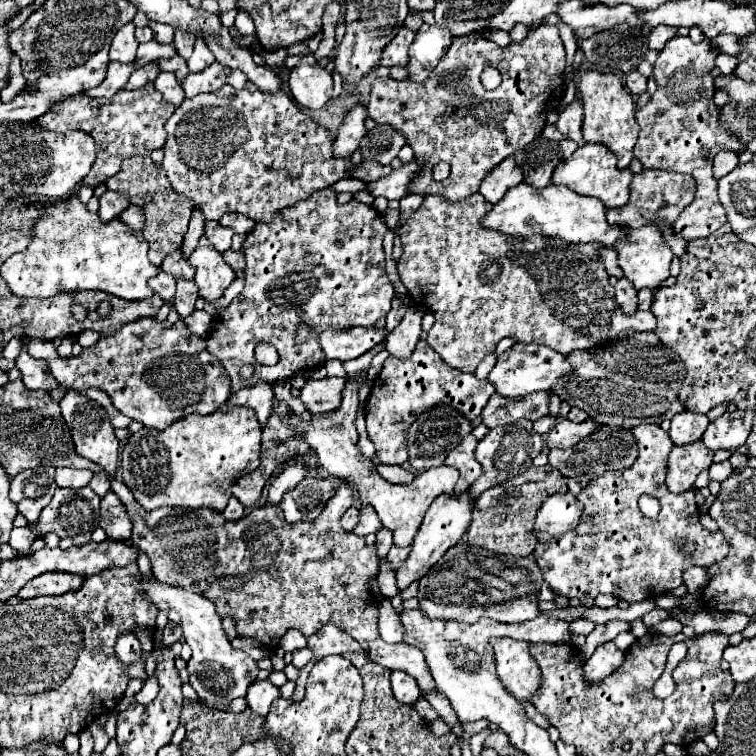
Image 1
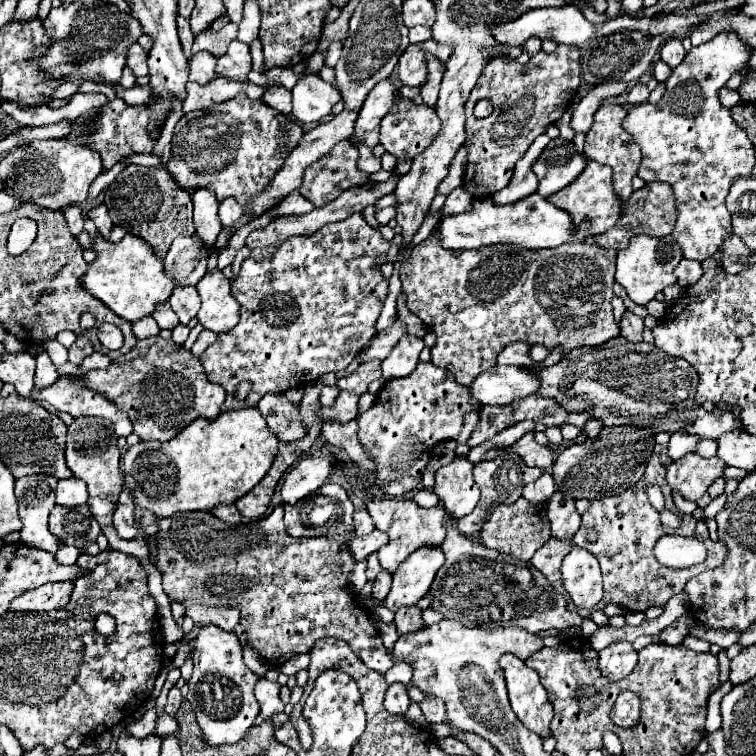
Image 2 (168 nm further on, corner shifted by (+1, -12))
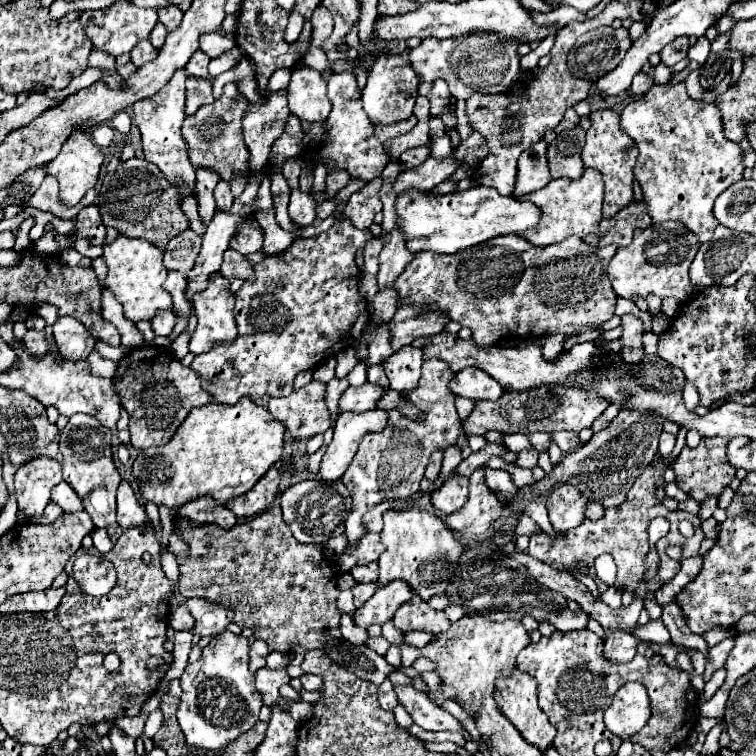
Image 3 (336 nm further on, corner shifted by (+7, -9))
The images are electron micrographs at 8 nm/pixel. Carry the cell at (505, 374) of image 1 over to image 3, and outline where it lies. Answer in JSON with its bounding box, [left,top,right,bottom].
[450,369,502,401]

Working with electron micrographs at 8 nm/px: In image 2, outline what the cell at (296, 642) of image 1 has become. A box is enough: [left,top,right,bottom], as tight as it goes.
[280,654,308,676]

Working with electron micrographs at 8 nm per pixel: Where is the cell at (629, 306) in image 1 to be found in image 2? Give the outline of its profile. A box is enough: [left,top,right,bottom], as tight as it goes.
[620,310,644,344]

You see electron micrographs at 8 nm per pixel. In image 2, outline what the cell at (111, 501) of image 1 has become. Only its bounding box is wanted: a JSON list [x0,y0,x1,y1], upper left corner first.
[114,490,138,540]

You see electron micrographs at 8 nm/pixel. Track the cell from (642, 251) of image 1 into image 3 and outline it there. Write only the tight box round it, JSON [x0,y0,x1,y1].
[608,221,698,301]

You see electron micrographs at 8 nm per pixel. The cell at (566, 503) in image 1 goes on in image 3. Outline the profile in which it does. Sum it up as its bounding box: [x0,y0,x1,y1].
[546,485,588,533]

